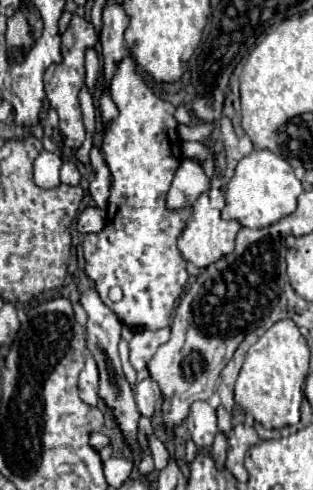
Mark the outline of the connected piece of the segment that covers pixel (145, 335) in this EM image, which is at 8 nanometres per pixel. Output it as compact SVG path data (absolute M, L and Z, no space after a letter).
M158 329L158 331L142 331L142 333L134 333L134 337L130 339L130 363L136 371L146 369L148 361L152 359L152 355L156 353L156 349L166 343L170 339L170 329Z

